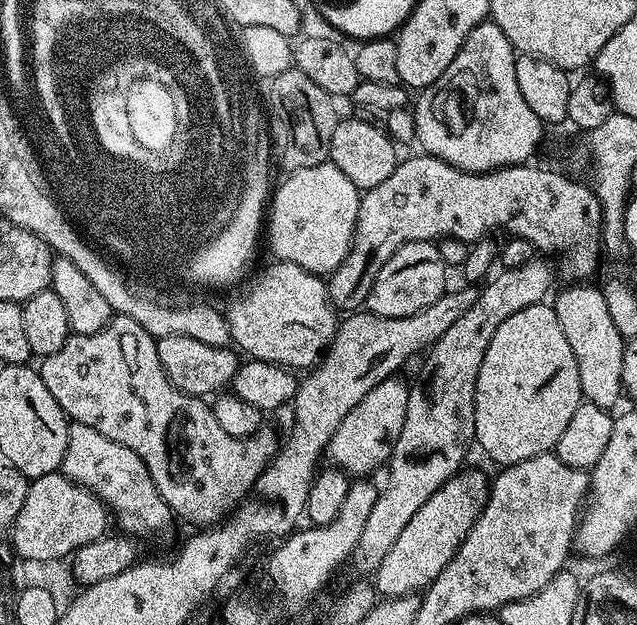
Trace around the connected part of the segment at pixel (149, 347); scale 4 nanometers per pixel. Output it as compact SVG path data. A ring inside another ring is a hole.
M117 315L99 331L70 335L63 343L63 347L59 347L59 351L55 351L50 357L46 357L40 362L39 372L43 383L47 383L47 391L51 391L52 397L55 398L55 403L59 403L59 407L63 407L63 411L70 422L86 425L87 427L95 427L95 431L99 431L99 435L107 435L107 439L111 439L115 443L135 451L135 455L139 455L139 459L143 459L143 463L147 467L147 471L151 475L159 495L163 495L167 507L178 518L182 517L183 520L197 525L193 527L212 527L218 524L249 492L249 488L256 483L261 472L269 466L269 462L273 460L279 448L279 441L273 438L273 433L268 427L258 429L252 437L227 435L227 431L223 431L223 427L219 427L219 423L215 423L215 415L212 408L202 398L193 397L189 393L179 391L169 382L163 367L159 363L156 340L143 326L135 323L135 319L130 317Z

